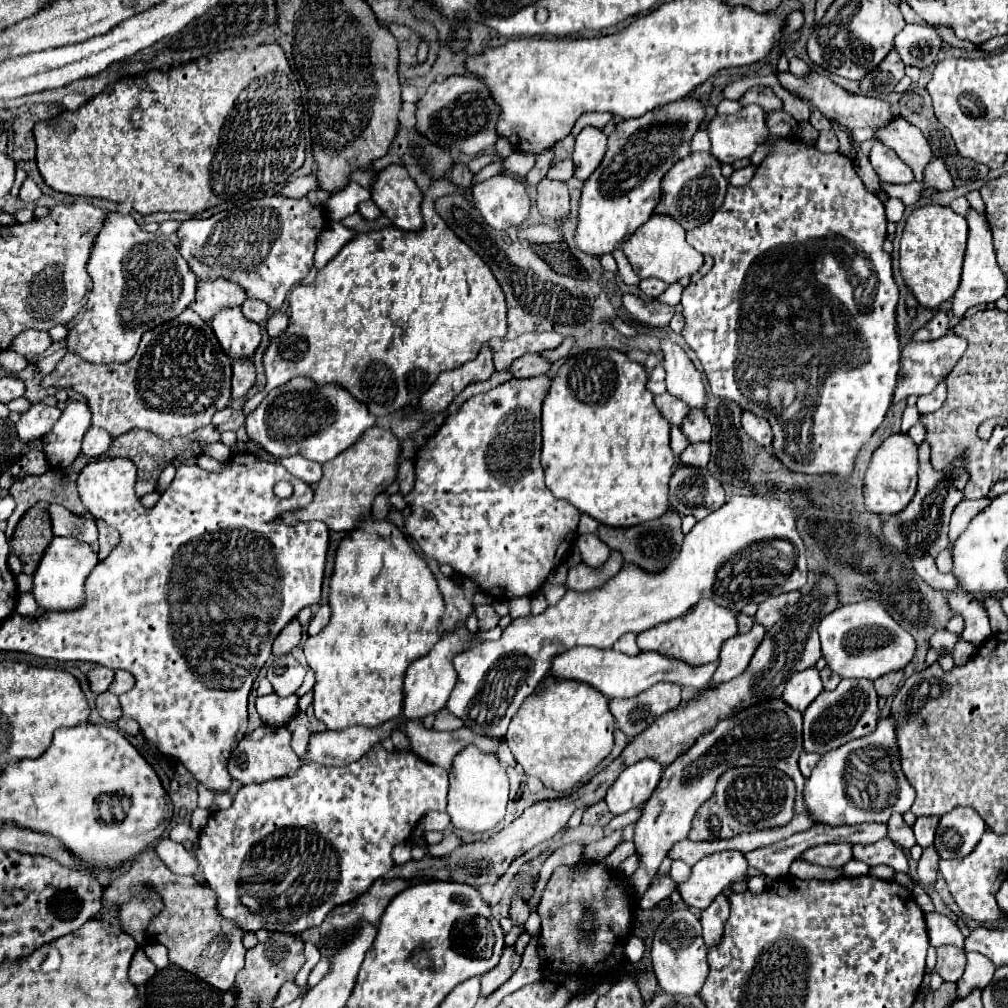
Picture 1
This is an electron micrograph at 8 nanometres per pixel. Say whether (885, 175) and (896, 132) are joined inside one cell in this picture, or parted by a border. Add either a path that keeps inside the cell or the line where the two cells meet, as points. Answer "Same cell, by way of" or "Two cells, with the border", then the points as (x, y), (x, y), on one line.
Two cells, with the border (875, 142), (885, 144), (885, 147), (895, 151), (913, 169), (916, 180)

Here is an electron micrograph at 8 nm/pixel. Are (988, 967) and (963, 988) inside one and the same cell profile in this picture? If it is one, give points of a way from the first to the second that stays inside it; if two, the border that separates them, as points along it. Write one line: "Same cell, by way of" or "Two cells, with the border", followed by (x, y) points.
Same cell, by way of (976, 978)

